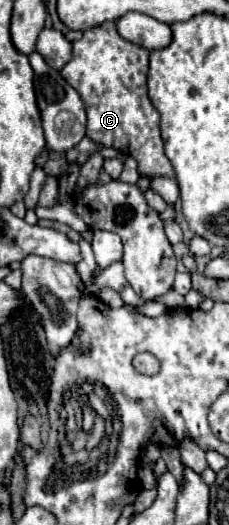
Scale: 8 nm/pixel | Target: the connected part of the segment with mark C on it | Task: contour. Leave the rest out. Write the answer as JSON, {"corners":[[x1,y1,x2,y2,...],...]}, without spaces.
{"corners":[[106,21,96,29,84,31,82,39,74,43,72,59,64,65,60,73,86,103,86,137,104,147,114,147,124,155,134,157,138,161,138,173,148,179,176,179,174,167,164,153,160,137,160,113,152,107,144,89,148,55,148,49,126,41,118,33,116,21]]}

